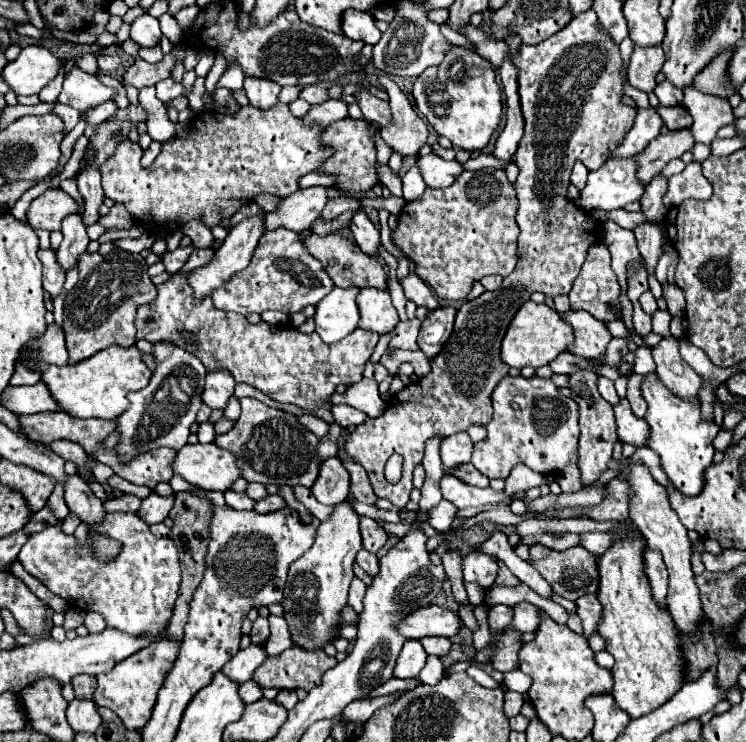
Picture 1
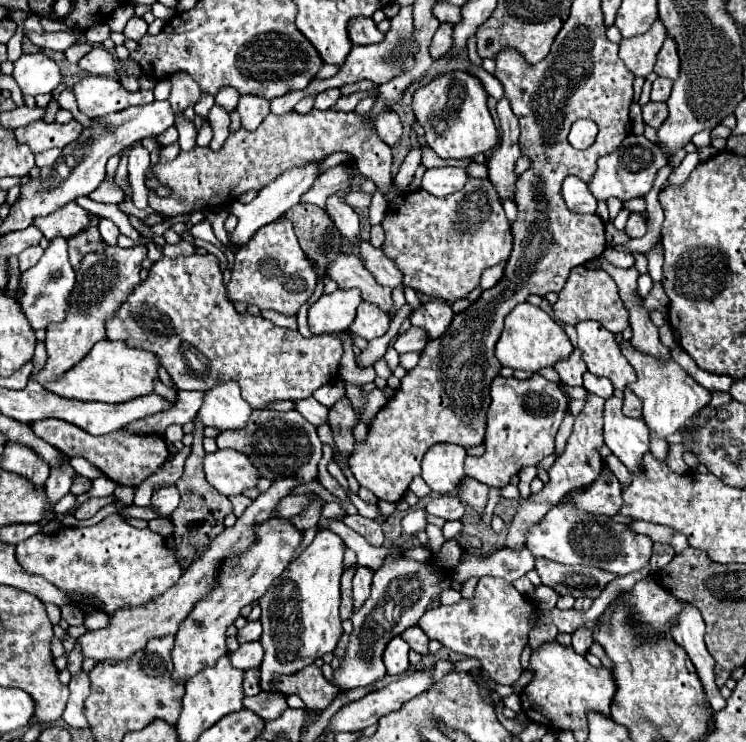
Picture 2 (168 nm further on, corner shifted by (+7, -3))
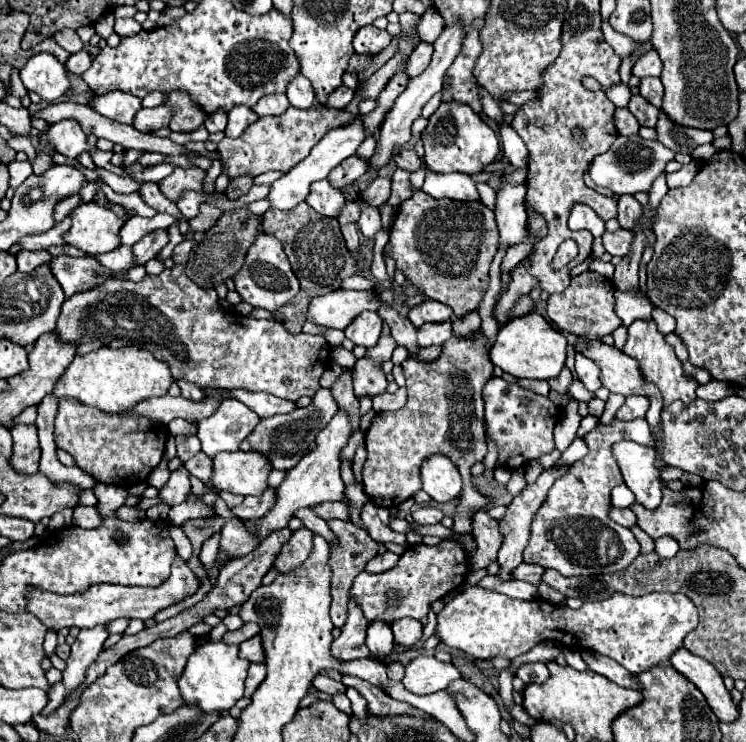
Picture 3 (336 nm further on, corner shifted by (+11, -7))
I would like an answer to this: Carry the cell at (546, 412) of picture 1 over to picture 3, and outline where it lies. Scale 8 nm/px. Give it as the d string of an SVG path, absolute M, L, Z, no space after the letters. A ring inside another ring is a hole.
M491 378L483 388L485 400L485 428L487 436L497 444L499 466L515 470L531 460L553 452L553 428L559 408L547 398L533 390L521 388L519 384L509 384L503 378Z

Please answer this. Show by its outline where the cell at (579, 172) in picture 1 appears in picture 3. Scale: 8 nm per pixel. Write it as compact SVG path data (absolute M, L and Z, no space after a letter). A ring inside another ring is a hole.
M573 204L569 214L569 228L571 230L589 230L593 236L601 236L605 232L605 222L589 208L587 204Z

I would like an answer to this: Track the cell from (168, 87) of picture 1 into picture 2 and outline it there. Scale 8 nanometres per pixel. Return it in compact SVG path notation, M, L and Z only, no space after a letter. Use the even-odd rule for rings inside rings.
M103 76L83 78L73 86L73 92L77 98L79 110L89 118L121 112L137 104L151 104L155 100L151 90L127 92L115 78L103 78Z

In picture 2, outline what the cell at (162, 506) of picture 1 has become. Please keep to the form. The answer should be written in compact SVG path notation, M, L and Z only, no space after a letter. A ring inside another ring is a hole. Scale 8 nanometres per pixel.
M161 486L153 492L153 510L159 514L171 514L179 504L177 486Z

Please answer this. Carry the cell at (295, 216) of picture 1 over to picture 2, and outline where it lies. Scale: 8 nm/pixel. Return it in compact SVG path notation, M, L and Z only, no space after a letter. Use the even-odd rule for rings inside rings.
M349 164L333 166L317 178L317 182L311 186L311 190L303 194L301 202L317 204L317 206L325 208L325 200L331 194L337 194L339 190L349 188L353 184L353 178L355 178L355 168L353 166L349 166Z

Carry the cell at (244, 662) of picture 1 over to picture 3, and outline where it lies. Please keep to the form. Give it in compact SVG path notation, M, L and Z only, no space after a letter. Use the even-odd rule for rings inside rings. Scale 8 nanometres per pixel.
M255 636L251 640L245 640L239 646L239 656L243 660L249 660L249 662L263 662L265 656L263 656L263 648L261 648L261 638Z

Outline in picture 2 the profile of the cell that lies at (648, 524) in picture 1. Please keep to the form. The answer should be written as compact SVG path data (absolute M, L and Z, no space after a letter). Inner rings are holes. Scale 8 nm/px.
M681 602L681 604L683 604L683 612L679 614L677 626L671 630L671 636L689 654L691 662L697 668L697 676L703 682L709 704L717 712L725 706L725 700L721 698L721 694L717 690L717 684L715 684L715 672L713 672L715 660L703 644L705 622L701 618L701 612L693 604L689 604L689 602Z

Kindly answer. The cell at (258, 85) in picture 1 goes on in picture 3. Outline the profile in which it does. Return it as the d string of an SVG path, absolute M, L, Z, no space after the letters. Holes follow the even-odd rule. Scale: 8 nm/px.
M237 106L237 108L229 110L229 122L227 122L225 134L231 138L237 138L247 130L249 124L257 122L257 118L259 116L249 106Z

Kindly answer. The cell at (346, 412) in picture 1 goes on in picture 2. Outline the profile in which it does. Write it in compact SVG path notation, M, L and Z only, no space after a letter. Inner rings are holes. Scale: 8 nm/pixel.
M315 398L293 400L293 404L295 404L295 410L297 410L301 416L305 416L311 424L321 426L321 424L327 422L327 414L329 414L329 410L327 410L325 406L321 406Z

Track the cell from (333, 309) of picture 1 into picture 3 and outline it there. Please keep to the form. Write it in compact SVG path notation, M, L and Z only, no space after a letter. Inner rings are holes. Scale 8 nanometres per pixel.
M333 290L325 296L313 298L309 304L307 320L319 326L345 330L357 314L363 310L377 310L379 300L373 290L357 292L357 290Z

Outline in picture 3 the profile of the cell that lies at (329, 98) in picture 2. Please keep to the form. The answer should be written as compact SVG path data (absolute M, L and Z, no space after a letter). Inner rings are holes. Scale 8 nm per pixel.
M341 86L341 88L333 90L333 92L327 96L325 106L329 106L329 108L345 108L345 106L353 100L353 96L355 96L353 90L349 90L347 86Z

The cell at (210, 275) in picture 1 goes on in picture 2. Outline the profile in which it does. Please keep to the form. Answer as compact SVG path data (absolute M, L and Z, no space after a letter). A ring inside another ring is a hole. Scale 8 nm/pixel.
M313 162L313 164L305 164L301 168L291 168L289 172L283 172L281 176L277 176L277 180L273 180L273 184L267 184L263 190L259 190L257 198L251 204L239 204L233 202L231 206L231 214L235 214L239 218L239 224L235 228L235 232L231 234L231 244L233 246L243 246L251 240L251 236L265 224L275 222L277 218L281 218L281 214L285 214L289 208L293 208L295 204L301 202L301 196L313 186L313 182L319 176L319 166L321 162Z

